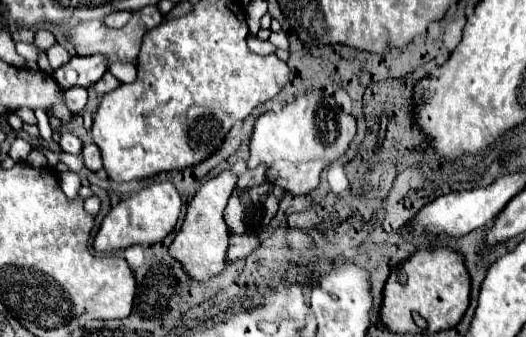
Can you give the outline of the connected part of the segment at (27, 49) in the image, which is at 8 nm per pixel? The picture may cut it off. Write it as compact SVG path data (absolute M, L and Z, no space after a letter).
M16 44L17 53L26 58L26 61L38 60L38 49L31 44Z

